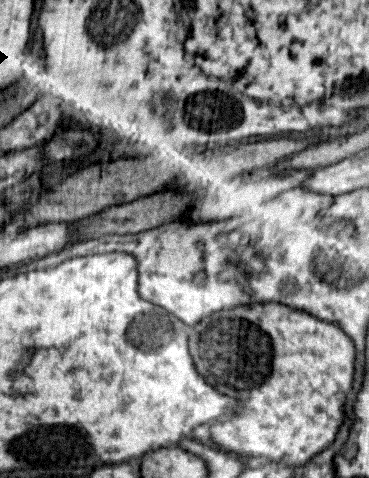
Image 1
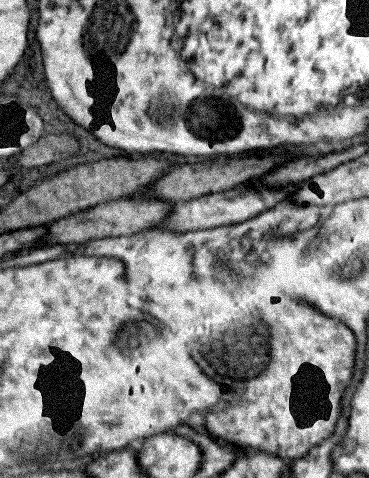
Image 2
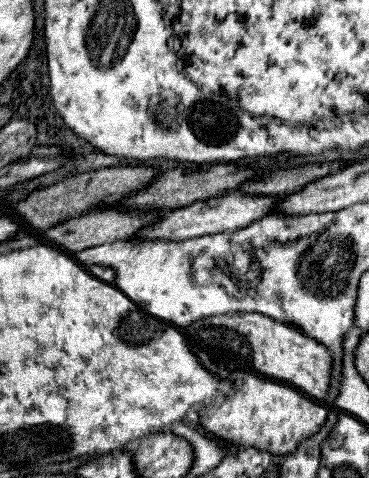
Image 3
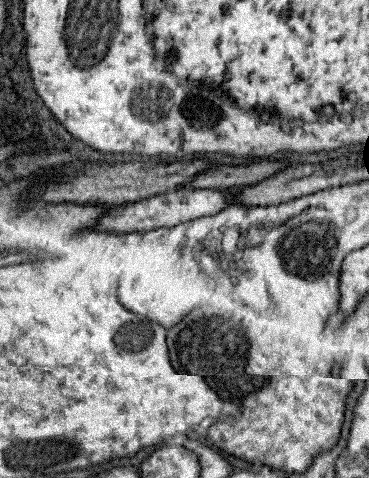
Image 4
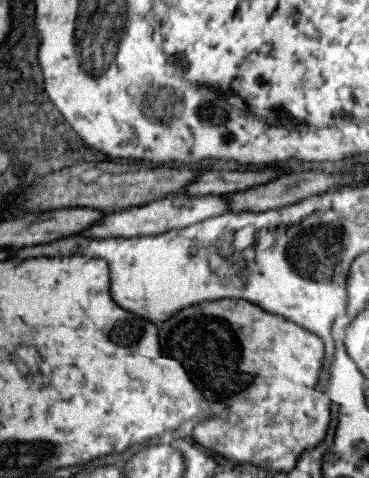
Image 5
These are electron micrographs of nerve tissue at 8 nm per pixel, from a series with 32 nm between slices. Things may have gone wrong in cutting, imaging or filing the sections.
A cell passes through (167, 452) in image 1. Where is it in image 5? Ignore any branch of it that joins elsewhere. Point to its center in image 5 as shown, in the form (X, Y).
(158, 469)

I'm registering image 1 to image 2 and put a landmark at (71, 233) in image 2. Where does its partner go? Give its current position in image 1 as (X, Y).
(84, 232)

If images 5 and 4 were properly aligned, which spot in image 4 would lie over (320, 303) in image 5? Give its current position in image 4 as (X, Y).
(309, 301)

